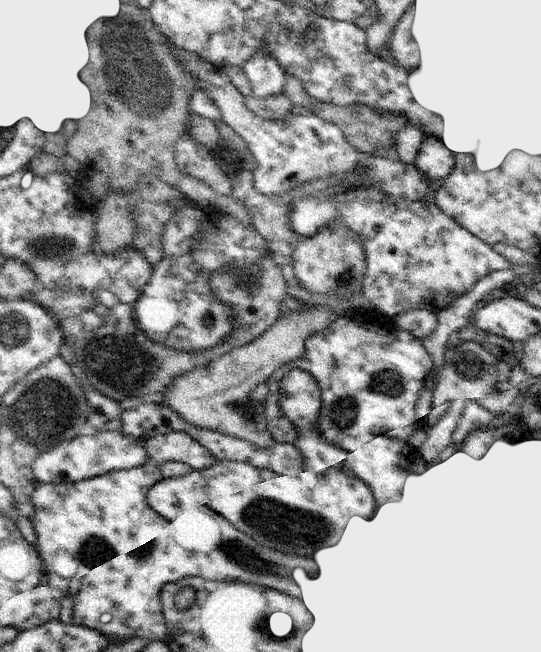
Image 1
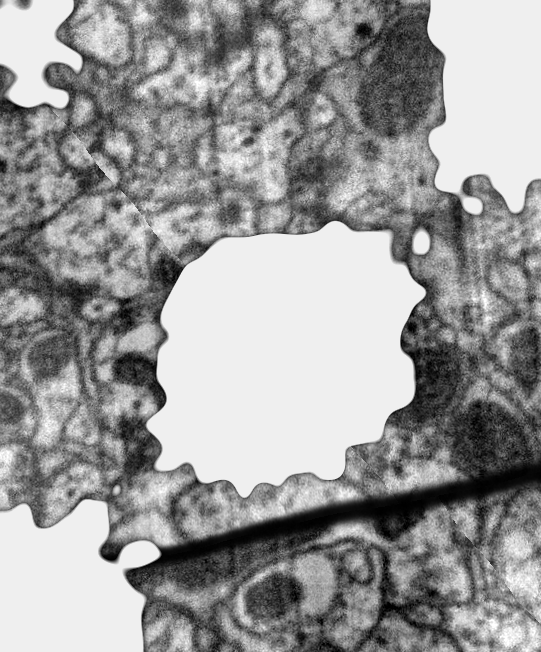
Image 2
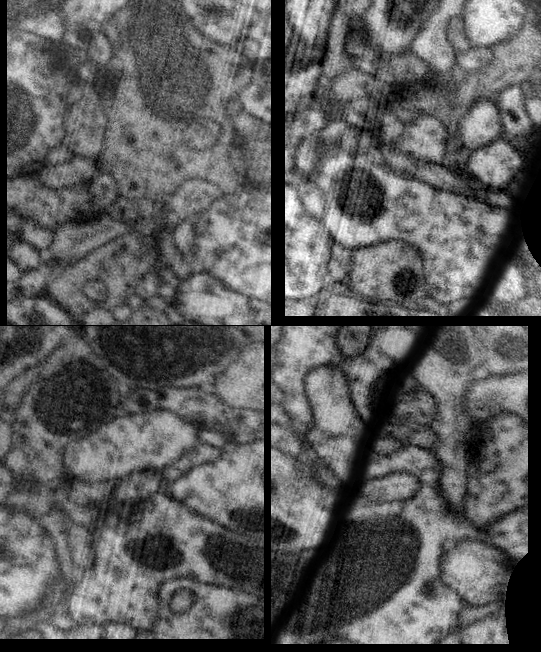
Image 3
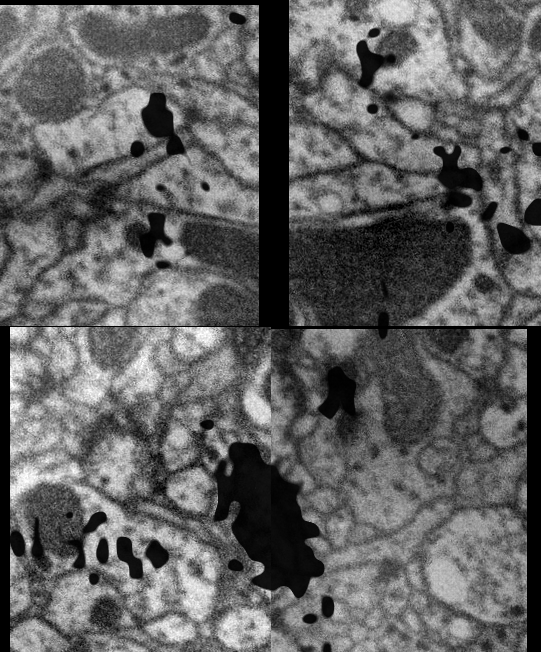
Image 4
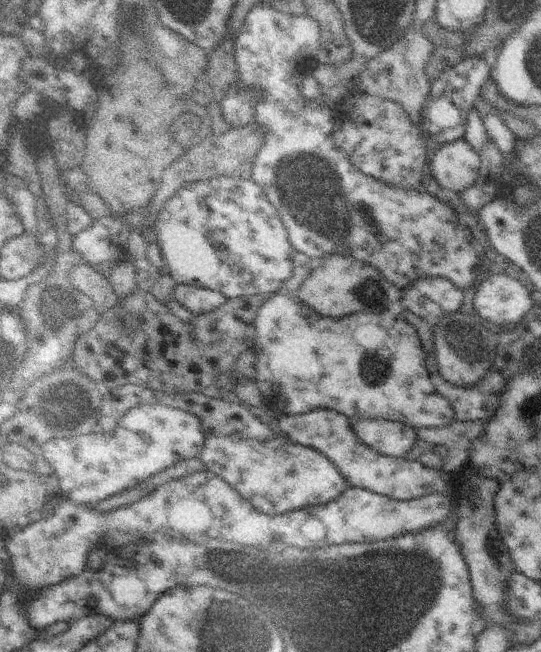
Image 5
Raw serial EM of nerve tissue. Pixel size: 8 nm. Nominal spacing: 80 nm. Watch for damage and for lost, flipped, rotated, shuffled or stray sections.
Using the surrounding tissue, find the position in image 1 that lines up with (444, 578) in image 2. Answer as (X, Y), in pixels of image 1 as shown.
(100, 602)

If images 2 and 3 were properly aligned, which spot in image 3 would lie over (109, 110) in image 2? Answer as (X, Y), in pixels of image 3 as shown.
(482, 96)

